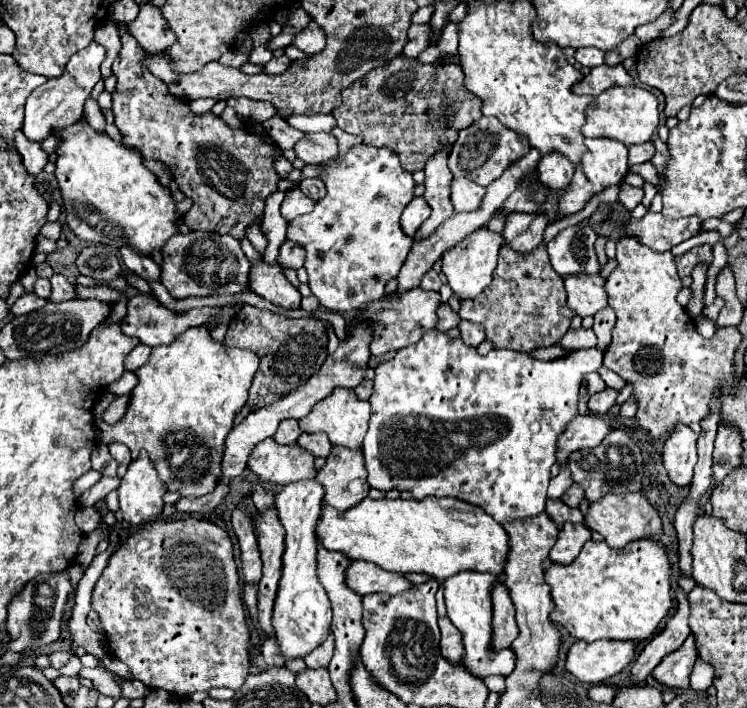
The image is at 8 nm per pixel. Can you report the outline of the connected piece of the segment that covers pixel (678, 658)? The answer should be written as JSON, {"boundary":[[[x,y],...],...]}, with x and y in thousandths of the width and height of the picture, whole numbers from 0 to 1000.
{"boundary":[[[924,895],[908,918],[894,924],[876,944],[873,955],[876,955],[876,960],[881,960],[884,966],[889,966],[900,975],[918,975],[918,972],[924,972],[924,949],[926,949],[932,929],[934,929],[934,921],[929,912],[929,898]]]}

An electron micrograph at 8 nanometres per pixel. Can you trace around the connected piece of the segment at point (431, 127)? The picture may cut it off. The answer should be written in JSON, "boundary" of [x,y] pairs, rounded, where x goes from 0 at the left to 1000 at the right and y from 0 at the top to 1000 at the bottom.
{"boundary":[[[530,79],[525,88],[519,88],[519,93],[503,96],[482,116],[466,121],[466,127],[461,127],[458,133],[458,150],[450,153],[444,164],[450,167],[458,184],[485,192],[487,203],[493,206],[506,206],[506,209],[517,206],[527,212],[535,223],[538,237],[544,243],[557,243],[557,240],[568,240],[568,232],[578,223],[581,212],[605,203],[613,192],[613,184],[629,178],[645,164],[643,147],[645,147],[643,138],[621,121],[621,102],[613,90],[602,88],[594,96],[592,93],[586,96],[581,90],[562,90],[554,82]]]}

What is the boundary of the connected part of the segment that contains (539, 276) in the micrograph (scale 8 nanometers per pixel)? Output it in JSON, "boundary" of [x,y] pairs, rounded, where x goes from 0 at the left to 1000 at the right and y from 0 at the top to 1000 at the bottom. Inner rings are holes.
{"boundary":[[[723,345],[718,356],[707,362],[691,359],[683,347],[669,350],[667,376],[659,387],[659,401],[640,418],[616,432],[616,449],[640,455],[651,463],[651,477],[661,483],[661,492],[680,492],[693,497],[710,497],[715,492],[744,486],[768,449],[768,441],[758,429],[758,410],[752,393],[739,381],[731,347]],[[669,407],[683,407],[669,418]]]}

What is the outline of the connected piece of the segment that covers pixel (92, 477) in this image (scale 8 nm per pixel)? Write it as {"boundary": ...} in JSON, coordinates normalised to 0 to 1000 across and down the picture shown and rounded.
{"boundary":[[[120,664],[118,669],[112,669],[110,675],[104,675],[104,678],[102,678],[102,698],[110,698],[110,695],[120,692],[131,678],[134,678],[134,667]]]}

